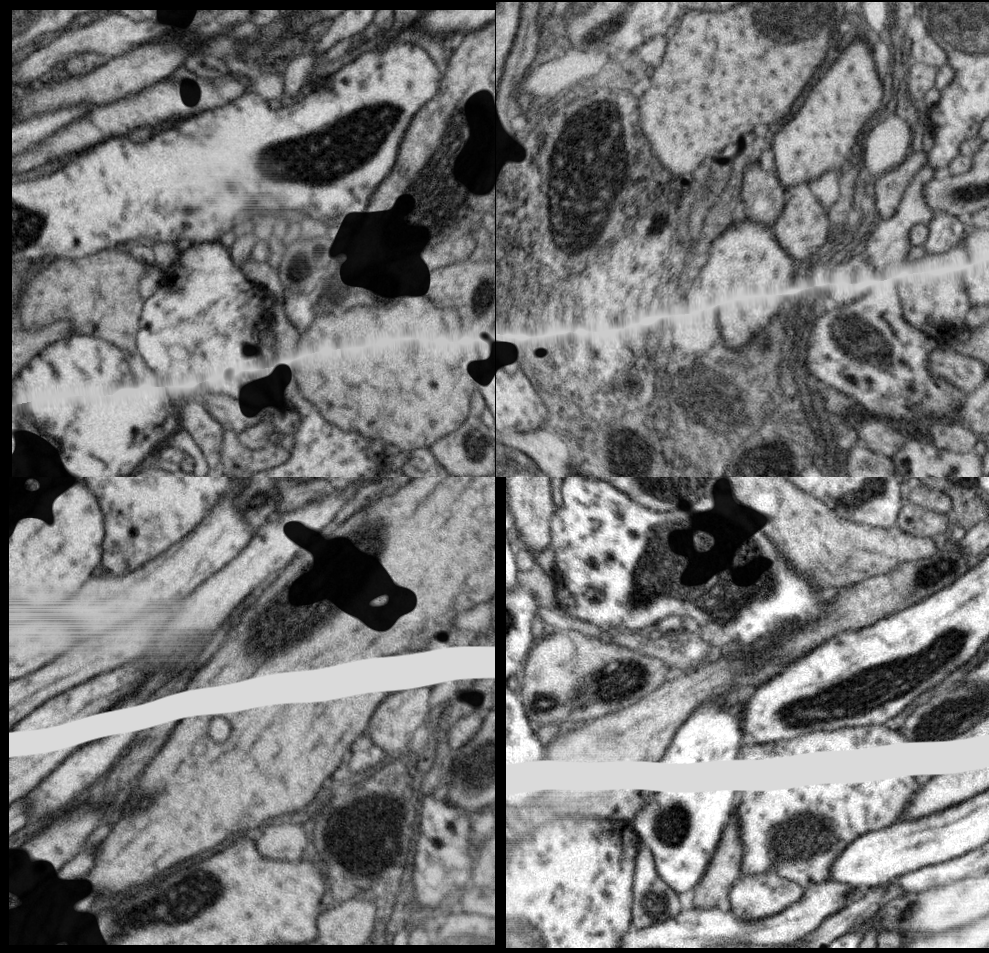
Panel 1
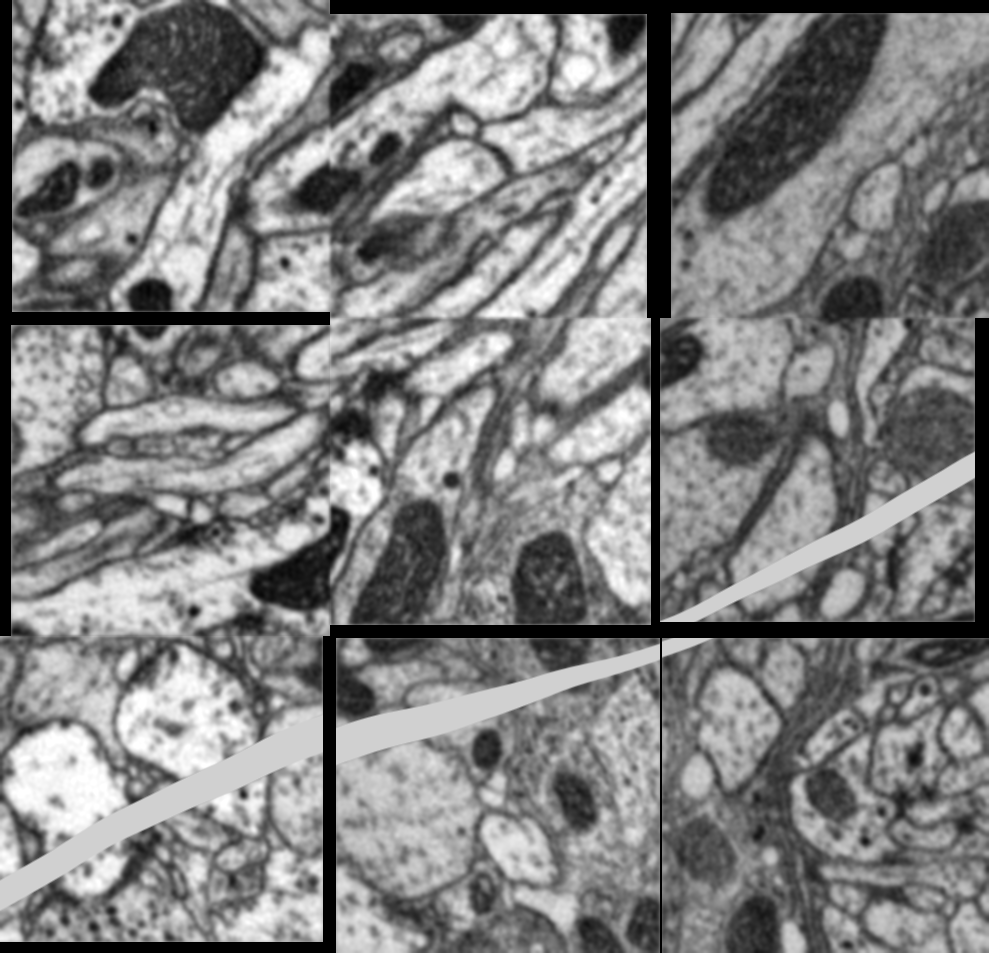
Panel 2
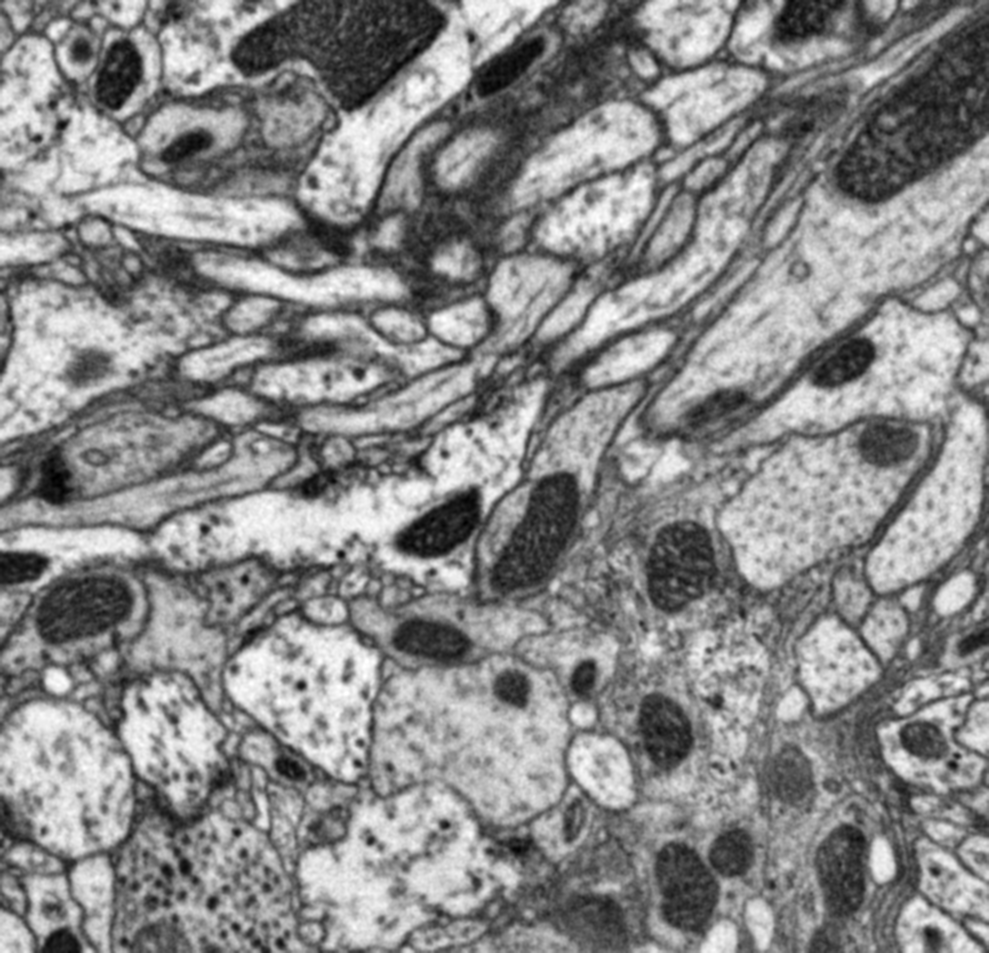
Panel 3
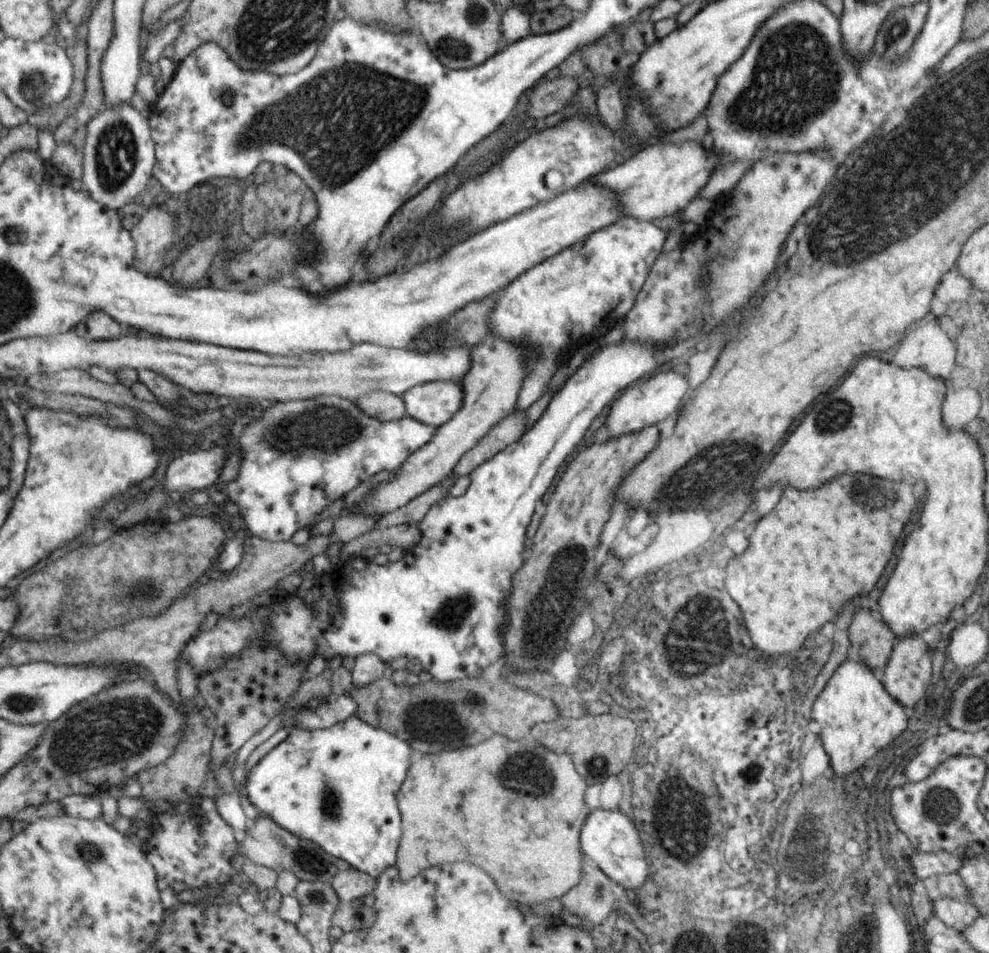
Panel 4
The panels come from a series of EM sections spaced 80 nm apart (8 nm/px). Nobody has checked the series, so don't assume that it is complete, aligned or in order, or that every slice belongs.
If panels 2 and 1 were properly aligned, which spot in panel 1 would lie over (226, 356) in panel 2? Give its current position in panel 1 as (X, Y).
(749, 864)

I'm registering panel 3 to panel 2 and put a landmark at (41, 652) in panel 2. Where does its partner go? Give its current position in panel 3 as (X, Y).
(156, 595)

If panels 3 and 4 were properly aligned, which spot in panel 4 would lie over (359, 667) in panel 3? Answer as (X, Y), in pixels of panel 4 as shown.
(377, 762)

